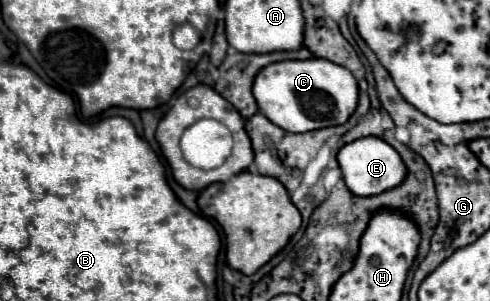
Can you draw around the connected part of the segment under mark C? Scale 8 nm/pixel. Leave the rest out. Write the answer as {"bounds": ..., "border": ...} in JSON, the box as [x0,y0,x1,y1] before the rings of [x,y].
{"bounds":[255,60,357,132],"border":[[[283,60],[273,62],[255,76],[255,100],[259,112],[287,132],[309,132],[345,124],[357,106],[357,82],[353,74],[329,60]]]}

